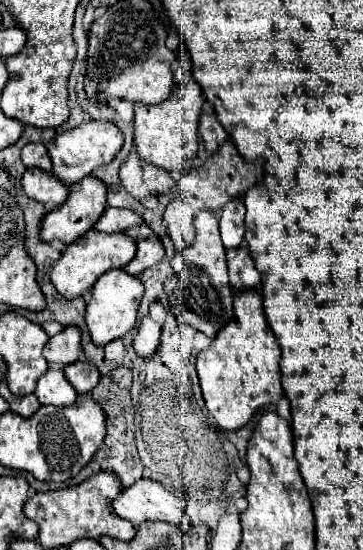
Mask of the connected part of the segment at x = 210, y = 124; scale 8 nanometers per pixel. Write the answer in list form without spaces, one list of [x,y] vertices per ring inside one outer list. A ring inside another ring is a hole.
[[[208,113],[200,119],[200,137],[204,141],[204,147],[208,153],[214,153],[220,143],[228,137],[228,133],[224,131],[224,127],[220,125],[220,121],[216,119],[214,113]]]

